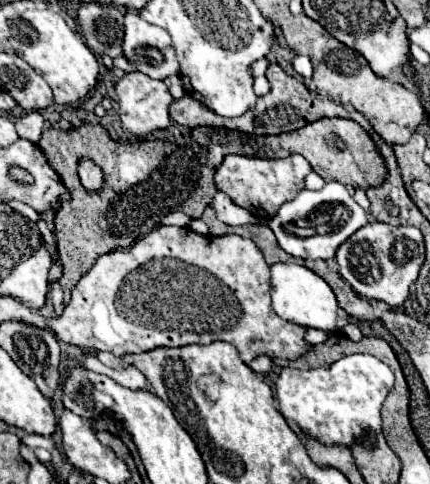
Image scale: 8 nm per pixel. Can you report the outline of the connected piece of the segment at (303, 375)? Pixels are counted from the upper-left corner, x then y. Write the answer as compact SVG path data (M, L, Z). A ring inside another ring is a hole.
M351 354L337 360L331 368L315 368L315 370L297 370L283 368L275 382L275 396L279 400L279 412L291 420L293 428L301 432L305 438L319 440L321 444L343 444L353 448L355 444L363 444L363 438L381 434L381 404L387 398L389 390L395 384L395 376L387 364L371 354Z

